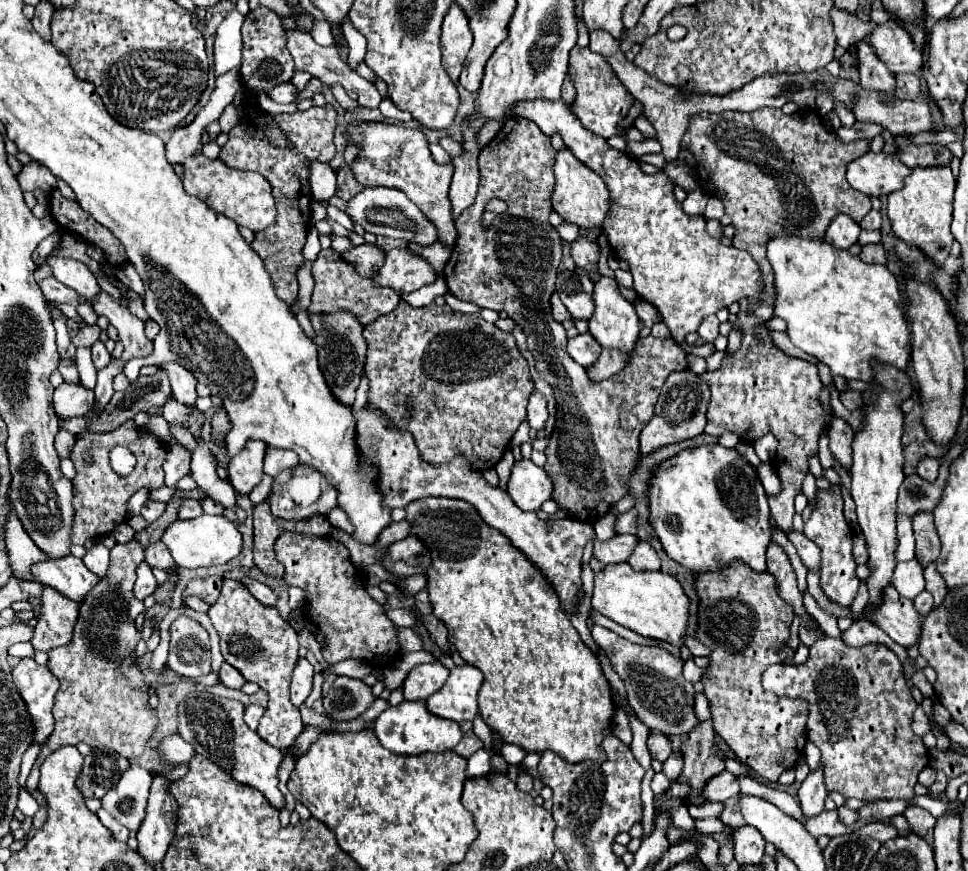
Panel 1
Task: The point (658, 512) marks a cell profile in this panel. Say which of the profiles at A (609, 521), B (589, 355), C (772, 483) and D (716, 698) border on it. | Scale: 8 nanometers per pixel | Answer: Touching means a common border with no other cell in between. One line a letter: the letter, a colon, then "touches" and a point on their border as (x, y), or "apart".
A: apart
B: apart
C: touches (761, 482)
D: touches (729, 562)

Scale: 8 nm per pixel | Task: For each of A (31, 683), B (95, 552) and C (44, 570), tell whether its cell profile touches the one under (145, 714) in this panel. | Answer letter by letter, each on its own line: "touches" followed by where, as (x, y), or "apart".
A: touches (53, 701)
B: touches (108, 564)
C: touches (89, 590)

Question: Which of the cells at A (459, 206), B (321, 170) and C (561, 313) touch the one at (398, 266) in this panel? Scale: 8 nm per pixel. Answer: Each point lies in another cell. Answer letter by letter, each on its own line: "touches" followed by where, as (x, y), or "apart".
A: apart
B: apart
C: apart

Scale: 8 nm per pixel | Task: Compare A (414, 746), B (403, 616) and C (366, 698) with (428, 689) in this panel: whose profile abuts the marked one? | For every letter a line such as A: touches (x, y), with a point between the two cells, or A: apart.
A: touches (415, 700)
B: apart
C: apart

